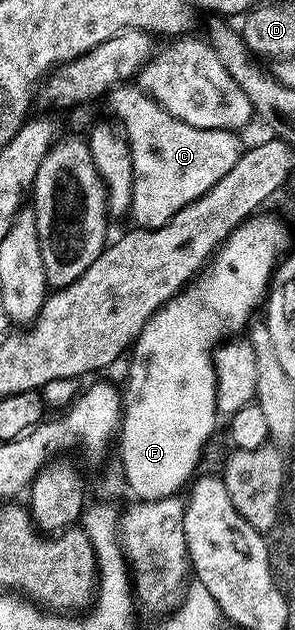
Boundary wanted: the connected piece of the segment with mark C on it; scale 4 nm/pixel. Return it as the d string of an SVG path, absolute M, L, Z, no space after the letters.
M122 84L108 95L112 117L119 123L133 156L133 208L131 218L142 230L158 230L187 204L199 200L235 164L243 145L231 130L204 130L183 124L136 84Z

